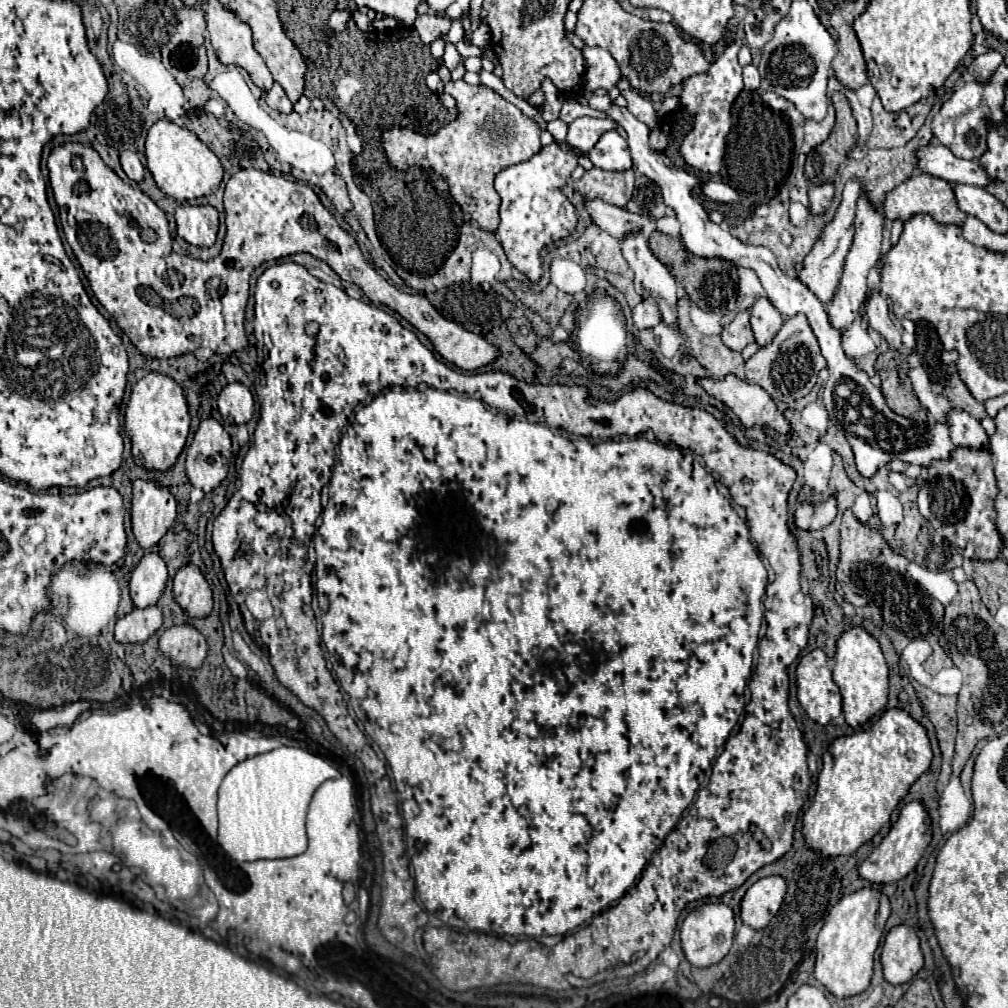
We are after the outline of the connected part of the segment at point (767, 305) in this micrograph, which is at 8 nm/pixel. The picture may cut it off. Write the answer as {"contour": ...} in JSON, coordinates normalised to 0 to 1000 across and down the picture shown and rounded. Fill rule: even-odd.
{"contour":[[[754,295],[744,307],[744,322],[752,344],[760,344],[776,324],[776,313],[760,295]]]}

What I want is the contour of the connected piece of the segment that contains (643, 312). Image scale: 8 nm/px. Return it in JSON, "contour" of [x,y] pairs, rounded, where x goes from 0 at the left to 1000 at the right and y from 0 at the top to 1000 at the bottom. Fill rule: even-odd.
{"contour":[[[639,297],[637,301],[633,301],[627,307],[627,316],[629,316],[631,326],[645,326],[645,324],[653,322],[657,318],[653,301],[649,297]]]}

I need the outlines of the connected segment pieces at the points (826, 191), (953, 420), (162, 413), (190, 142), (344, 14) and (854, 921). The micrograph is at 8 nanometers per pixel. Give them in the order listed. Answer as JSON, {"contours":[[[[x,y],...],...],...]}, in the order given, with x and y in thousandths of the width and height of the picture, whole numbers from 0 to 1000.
{"contours":[[[[817,182],[813,186],[804,186],[802,188],[802,195],[804,195],[804,211],[806,213],[817,213],[819,207],[825,201],[827,195],[827,184],[825,182]]],[[[944,406],[938,412],[938,422],[942,428],[942,436],[950,443],[970,443],[980,445],[980,432],[974,426],[972,418],[968,418],[956,406]]],[[[153,368],[143,372],[133,382],[123,412],[123,428],[131,438],[133,457],[147,467],[167,467],[169,463],[173,463],[177,451],[185,441],[187,426],[188,426],[188,412],[181,384],[173,376]]],[[[165,118],[155,120],[145,136],[145,166],[149,168],[159,189],[175,199],[190,199],[206,195],[220,182],[218,158],[187,128]]],[[[341,9],[341,11],[331,11],[331,13],[327,15],[327,29],[329,29],[329,31],[339,31],[339,29],[343,29],[343,23],[345,23],[347,17],[349,17],[349,13],[347,13],[345,9]]],[[[853,882],[835,890],[821,906],[819,918],[812,926],[808,969],[827,989],[847,989],[861,981],[865,971],[867,943],[877,926],[877,916],[883,908],[883,894],[879,888],[867,888],[867,882]]]]}

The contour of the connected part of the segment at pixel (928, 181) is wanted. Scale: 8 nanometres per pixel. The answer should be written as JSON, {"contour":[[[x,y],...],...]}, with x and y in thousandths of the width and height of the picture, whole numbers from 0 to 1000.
{"contour":[[[919,172],[899,178],[895,184],[891,184],[883,191],[879,191],[879,197],[877,197],[877,213],[883,219],[887,219],[887,217],[901,219],[903,215],[907,215],[911,211],[919,211],[935,223],[956,223],[956,219],[958,219],[958,211],[954,211],[948,203],[944,184],[937,178],[931,178],[931,176],[925,176]]]}

